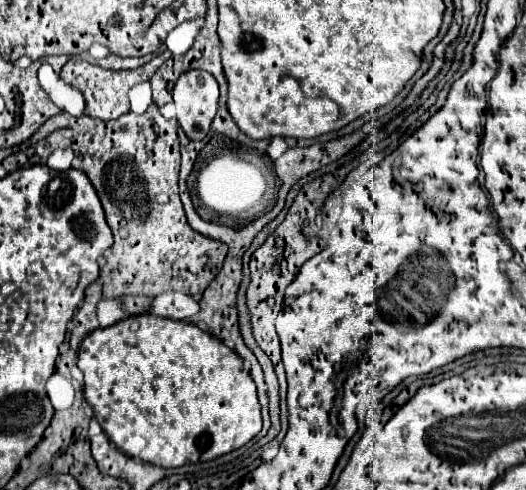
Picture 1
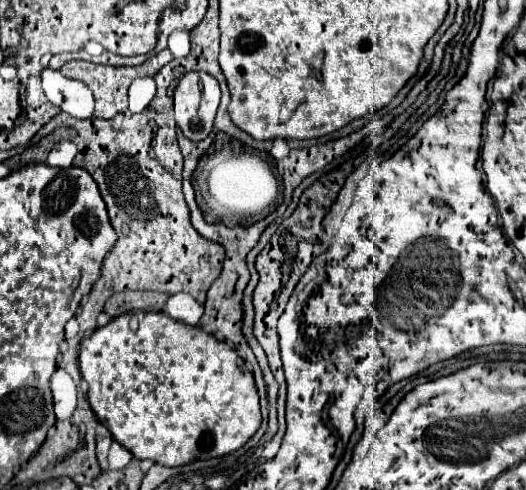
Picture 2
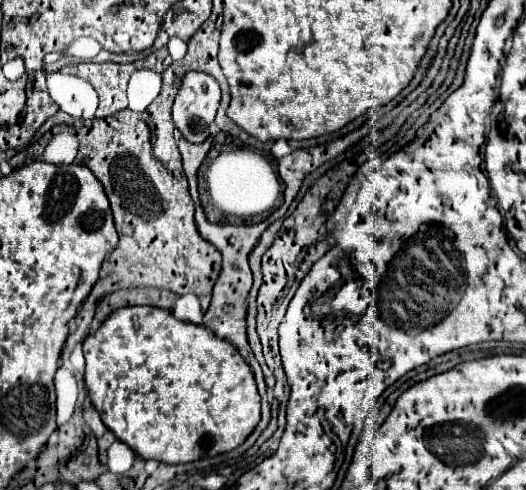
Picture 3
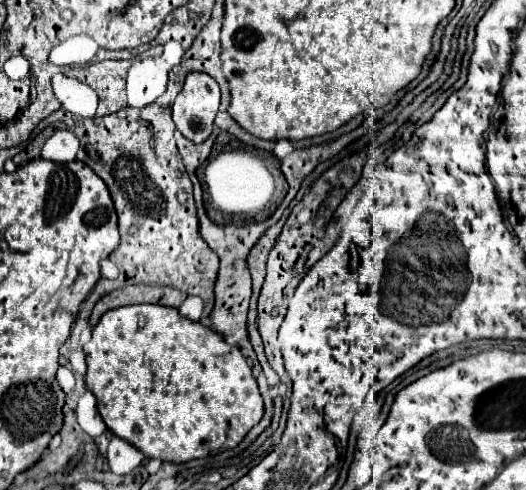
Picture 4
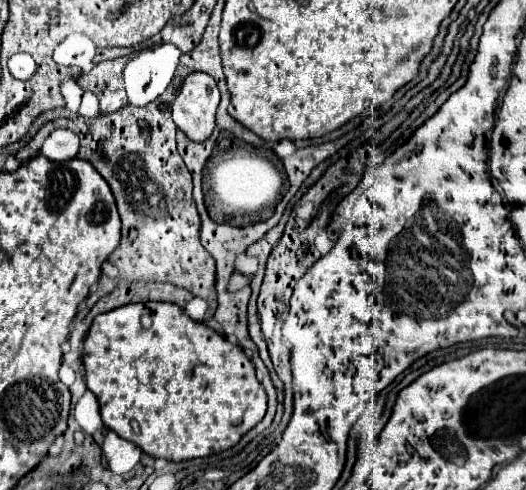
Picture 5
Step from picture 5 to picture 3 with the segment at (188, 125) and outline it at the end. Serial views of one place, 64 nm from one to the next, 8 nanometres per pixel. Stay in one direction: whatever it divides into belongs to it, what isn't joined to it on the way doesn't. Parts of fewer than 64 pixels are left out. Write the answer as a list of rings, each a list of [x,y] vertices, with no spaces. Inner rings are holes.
[[[188,72],[182,80],[182,86],[176,94],[174,100],[174,110],[172,110],[172,120],[176,124],[176,128],[184,134],[186,140],[200,144],[210,136],[210,124],[214,122],[216,110],[220,104],[220,86],[218,82],[206,74],[206,72]]]

